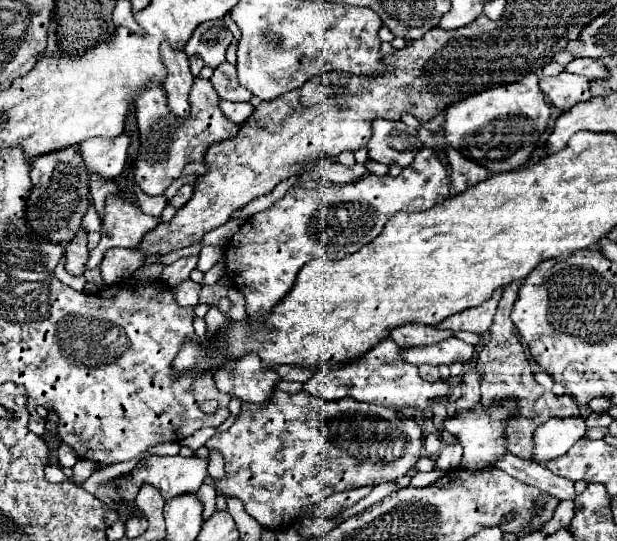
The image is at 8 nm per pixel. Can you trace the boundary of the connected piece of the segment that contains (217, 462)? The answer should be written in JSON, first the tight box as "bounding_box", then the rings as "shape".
{"bounding_box":[208,450,224,479],"shape":[[[209,450],[208,473],[214,479],[224,478],[224,460],[219,451]]]}

